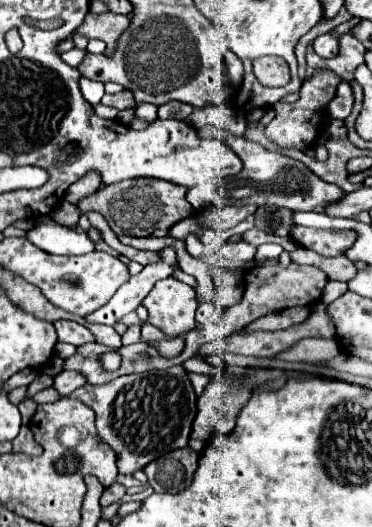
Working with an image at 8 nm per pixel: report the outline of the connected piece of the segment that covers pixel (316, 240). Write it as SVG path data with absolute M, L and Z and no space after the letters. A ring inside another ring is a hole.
M294 227L292 237L306 249L312 249L324 257L344 255L346 249L354 243L354 231L334 231L334 229L312 229L312 227Z

